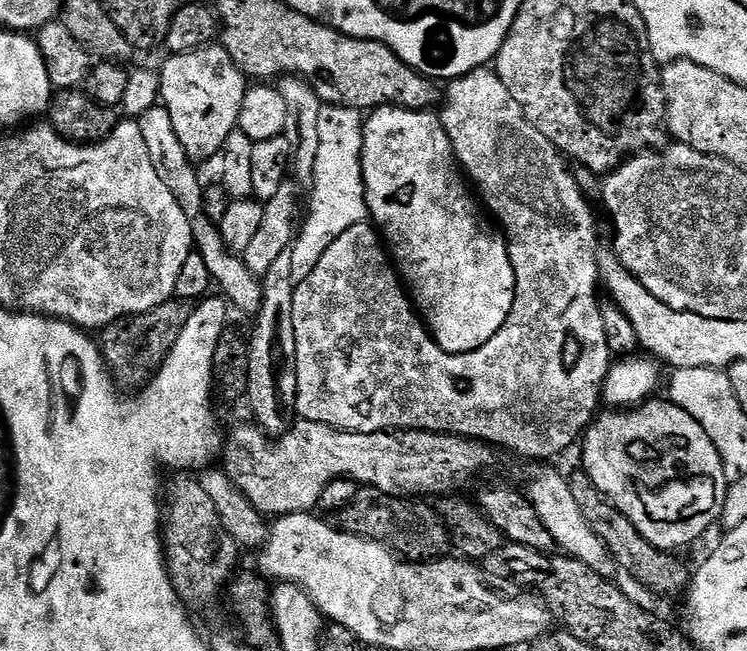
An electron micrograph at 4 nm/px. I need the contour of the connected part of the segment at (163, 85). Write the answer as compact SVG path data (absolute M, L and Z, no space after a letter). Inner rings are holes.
M201 46L193 52L177 52L167 58L164 69L158 72L160 100L170 110L174 134L178 134L178 142L182 142L193 161L211 161L218 156L227 136L238 128L246 77L223 46Z

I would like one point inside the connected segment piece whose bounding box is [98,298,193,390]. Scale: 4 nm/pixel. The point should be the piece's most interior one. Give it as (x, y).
(133, 348)

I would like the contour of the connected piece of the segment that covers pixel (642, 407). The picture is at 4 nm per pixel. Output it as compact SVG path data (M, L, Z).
M649 398L642 404L623 410L604 410L588 425L583 437L583 471L598 486L609 504L613 504L646 539L661 550L678 550L692 544L712 523L717 523L726 491L722 458L710 442L706 430L671 399Z

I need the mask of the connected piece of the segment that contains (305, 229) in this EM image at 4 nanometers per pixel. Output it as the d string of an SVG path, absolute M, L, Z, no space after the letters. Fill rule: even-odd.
M324 104L318 114L318 154L313 168L312 197L308 200L308 217L299 225L291 245L292 275L297 281L308 277L318 266L322 254L350 226L369 219L368 203L364 197L364 175L360 166L365 117L355 108Z

